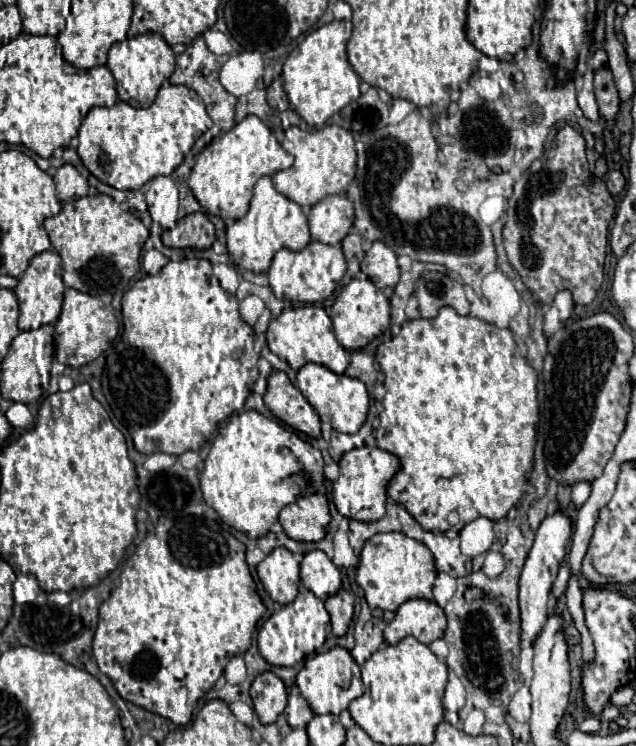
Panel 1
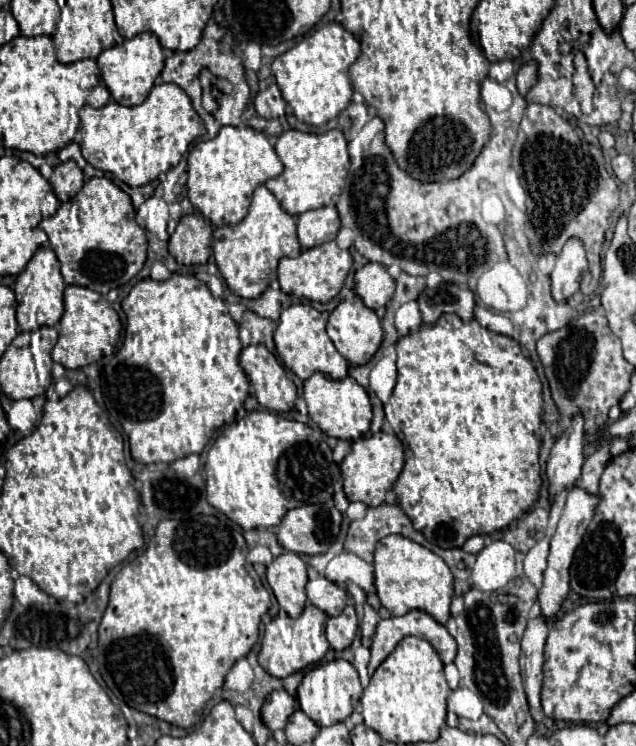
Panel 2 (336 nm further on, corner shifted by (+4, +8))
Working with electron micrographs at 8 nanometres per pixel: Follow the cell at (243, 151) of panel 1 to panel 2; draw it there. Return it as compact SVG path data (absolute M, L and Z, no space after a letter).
M224 126L216 138L198 142L188 154L188 198L214 226L238 224L246 214L252 192L284 170L268 138L250 126Z

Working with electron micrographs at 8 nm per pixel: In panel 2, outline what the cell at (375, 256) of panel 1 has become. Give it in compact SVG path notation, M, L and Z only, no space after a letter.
M368 262L364 268L360 268L354 276L354 282L354 292L370 310L382 310L396 290L396 284L390 278L388 270L382 264L374 262Z

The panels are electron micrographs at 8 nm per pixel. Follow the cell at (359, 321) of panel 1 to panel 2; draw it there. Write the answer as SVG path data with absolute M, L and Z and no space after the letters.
M358 296L350 298L350 300L342 300L334 312L330 314L328 320L328 328L326 328L330 340L334 342L336 350L354 366L362 366L366 362L370 362L370 358L376 354L376 350L382 346L382 326L380 326L380 318L376 316L374 310L366 308L362 304L362 300Z

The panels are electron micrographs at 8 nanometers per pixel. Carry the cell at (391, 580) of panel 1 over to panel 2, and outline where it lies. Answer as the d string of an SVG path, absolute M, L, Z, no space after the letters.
M398 534L382 538L374 554L374 576L376 594L382 606L392 612L392 616L404 616L410 610L422 610L440 624L448 622L454 596L454 576L446 562L428 548Z

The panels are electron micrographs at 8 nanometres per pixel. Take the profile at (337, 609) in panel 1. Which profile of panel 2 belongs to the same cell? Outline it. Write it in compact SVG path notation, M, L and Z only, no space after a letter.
M346 606L340 616L328 618L326 638L328 638L330 646L332 646L336 652L340 652L340 650L348 648L348 646L354 642L356 630L358 630L358 620L356 620L354 606Z

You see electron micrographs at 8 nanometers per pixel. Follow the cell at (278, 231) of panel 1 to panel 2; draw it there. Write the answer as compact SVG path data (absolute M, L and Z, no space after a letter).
M258 186L254 190L248 216L236 226L220 226L214 230L212 250L226 286L240 298L260 298L270 282L276 280L280 258L294 258L300 254L296 220L278 204L274 194L266 186Z

